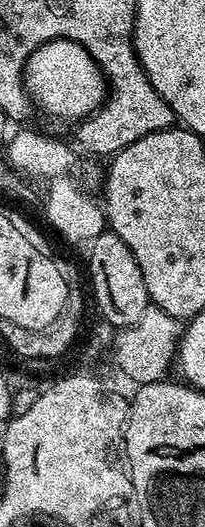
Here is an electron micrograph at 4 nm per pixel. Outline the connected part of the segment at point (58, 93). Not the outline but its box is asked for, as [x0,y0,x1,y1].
[23,41,105,123]

